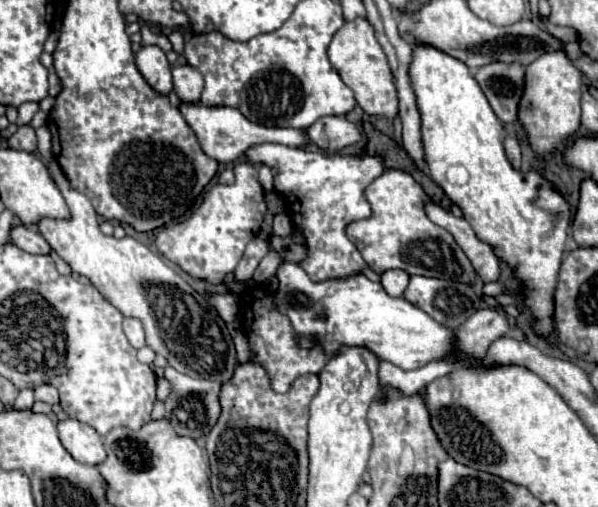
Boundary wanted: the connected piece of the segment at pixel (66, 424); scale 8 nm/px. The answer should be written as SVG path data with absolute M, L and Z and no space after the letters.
M67 419L57 425L57 431L63 447L71 453L75 461L85 465L99 465L105 461L107 453L103 447L103 439L87 423L81 423L77 419Z

